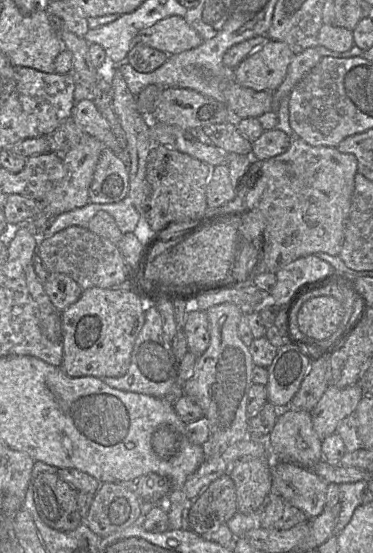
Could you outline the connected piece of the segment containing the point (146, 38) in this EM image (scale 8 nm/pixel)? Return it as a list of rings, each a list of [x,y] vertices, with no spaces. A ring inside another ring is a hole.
[[[171,16],[142,29],[136,36],[137,43],[175,55],[200,46],[203,39],[183,17]]]

